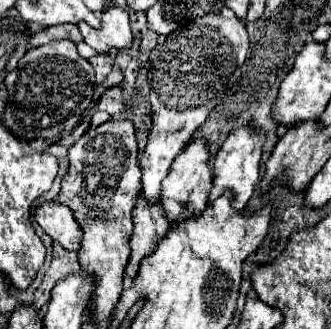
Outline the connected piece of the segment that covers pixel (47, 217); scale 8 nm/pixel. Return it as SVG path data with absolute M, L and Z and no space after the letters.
M46 201L46 203L40 203L40 209L36 209L34 219L54 241L60 241L62 247L70 251L80 249L84 231L76 223L70 207L58 201Z

